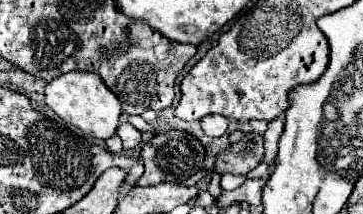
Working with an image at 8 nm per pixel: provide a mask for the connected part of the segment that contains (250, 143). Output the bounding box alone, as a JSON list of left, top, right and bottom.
[214,133,264,175]

